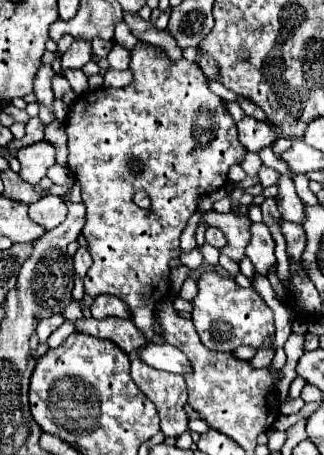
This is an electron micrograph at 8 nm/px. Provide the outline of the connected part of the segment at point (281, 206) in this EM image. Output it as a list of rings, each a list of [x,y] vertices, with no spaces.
[[[280,175],[278,187],[280,187],[280,191],[276,195],[276,203],[278,203],[278,211],[280,211],[282,219],[302,225],[304,219],[306,219],[306,207],[302,205],[302,201],[296,195],[292,177],[290,175]]]

